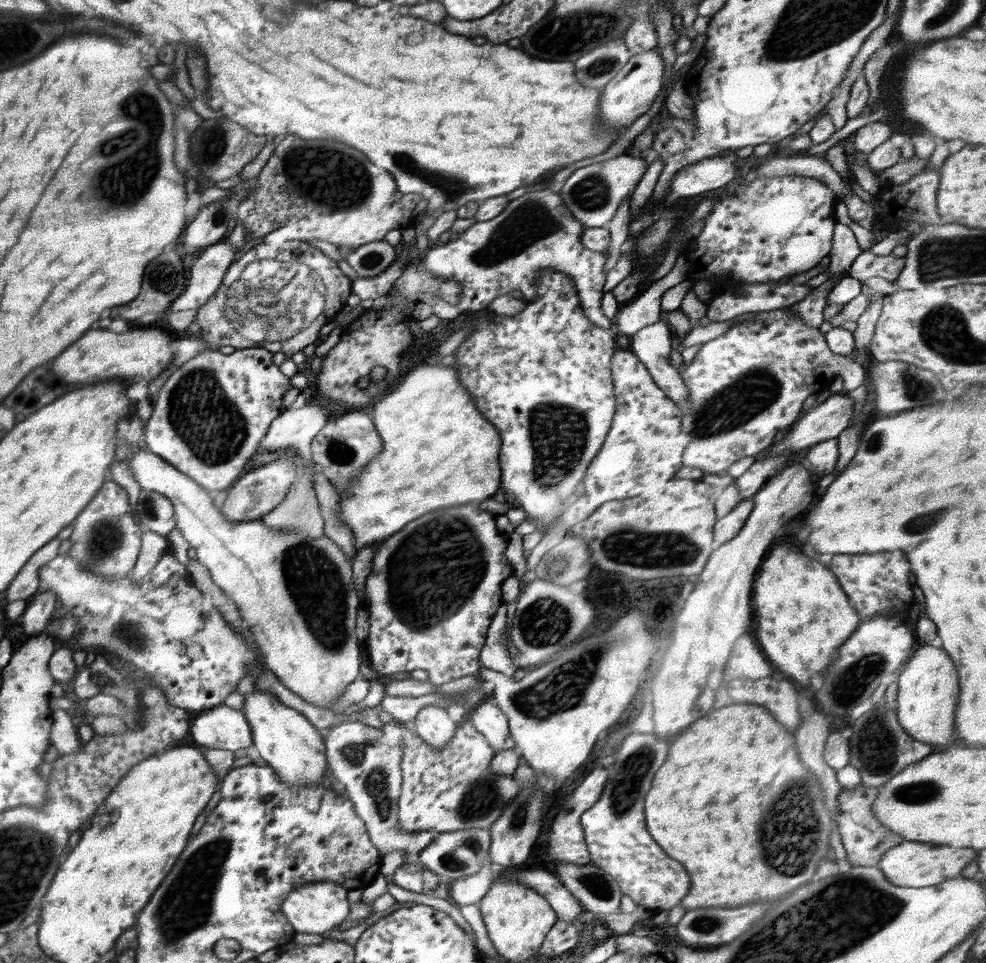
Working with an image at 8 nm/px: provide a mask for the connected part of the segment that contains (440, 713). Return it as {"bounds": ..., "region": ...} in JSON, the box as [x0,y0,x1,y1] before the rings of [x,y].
{"bounds":[413,705,458,749],"region":[[[430,705],[418,712],[413,727],[420,739],[434,749],[442,749],[454,737],[458,726],[446,709]]]}

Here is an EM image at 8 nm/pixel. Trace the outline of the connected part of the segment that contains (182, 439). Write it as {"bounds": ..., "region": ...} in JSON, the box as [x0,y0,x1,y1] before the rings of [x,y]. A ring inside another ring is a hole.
{"bounds":[143,346,293,492],"region":[[[264,346],[236,349],[228,355],[213,348],[200,352],[180,366],[158,392],[154,412],[143,432],[147,450],[194,479],[208,492],[229,490],[234,480],[242,475],[242,468],[254,456],[270,424],[284,411],[282,397],[293,388],[290,377],[285,376],[272,361],[273,354],[273,350],[268,351]]]}

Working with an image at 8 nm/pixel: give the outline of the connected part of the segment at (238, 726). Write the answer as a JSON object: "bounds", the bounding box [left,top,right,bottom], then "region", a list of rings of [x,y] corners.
{"bounds":[189,704,253,752],"region":[[[224,704],[210,708],[206,714],[201,712],[191,726],[189,732],[202,748],[232,752],[240,748],[253,749],[252,729],[246,715]]]}

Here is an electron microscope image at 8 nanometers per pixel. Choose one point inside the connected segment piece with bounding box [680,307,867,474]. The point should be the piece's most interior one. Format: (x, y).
(745, 388)

